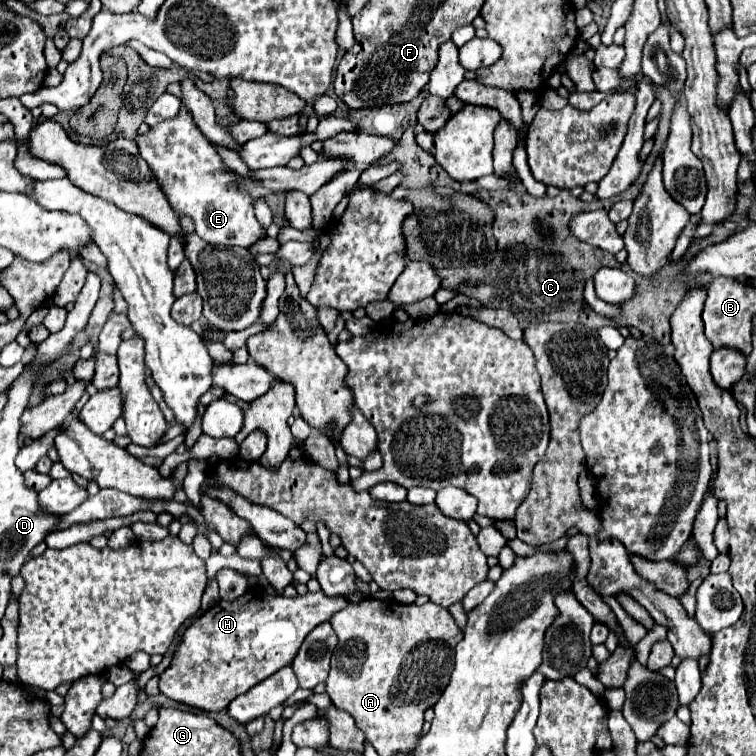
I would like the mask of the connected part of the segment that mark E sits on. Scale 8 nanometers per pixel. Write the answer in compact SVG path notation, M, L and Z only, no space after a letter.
M184 107L180 117L164 121L164 125L154 125L146 135L140 135L138 147L162 185L172 209L178 215L192 217L196 235L206 243L222 247L250 247L258 239L264 239L264 227L254 217L252 199L238 191L236 175L220 161L210 141L194 125Z

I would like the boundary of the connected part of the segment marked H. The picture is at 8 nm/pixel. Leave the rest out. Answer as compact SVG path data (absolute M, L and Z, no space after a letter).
M260 587L248 589L236 601L218 601L184 631L182 643L178 645L170 667L160 675L160 691L174 701L198 707L202 711L222 711L234 697L250 691L254 685L258 685L278 669L290 665L312 627L328 621L336 611L344 609L346 605L350 605L350 601L344 595L328 597L318 591L296 595L290 599L284 595L276 597Z

